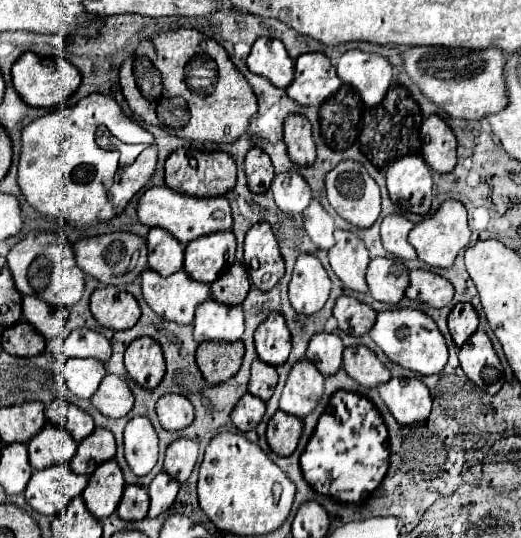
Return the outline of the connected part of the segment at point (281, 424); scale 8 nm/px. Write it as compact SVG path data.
M277 411L267 423L267 443L277 455L289 457L289 455L293 455L293 451L299 443L301 431L303 431L301 419L287 415L283 411Z

